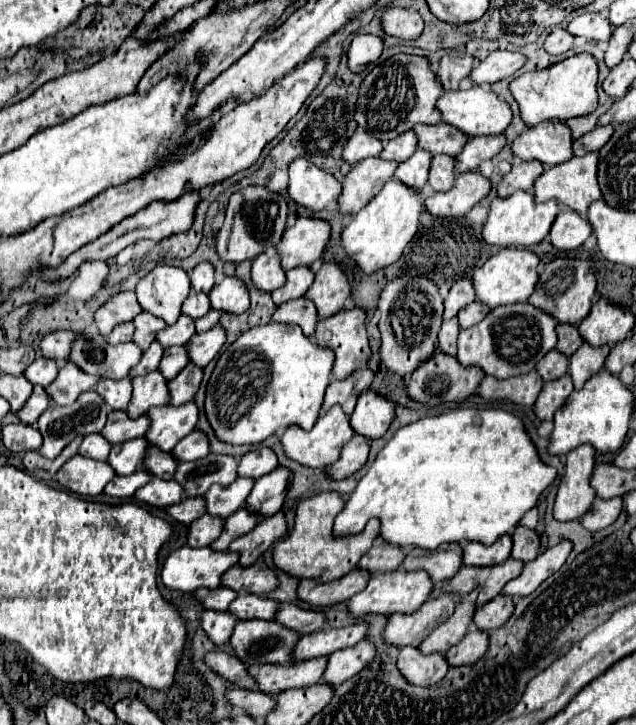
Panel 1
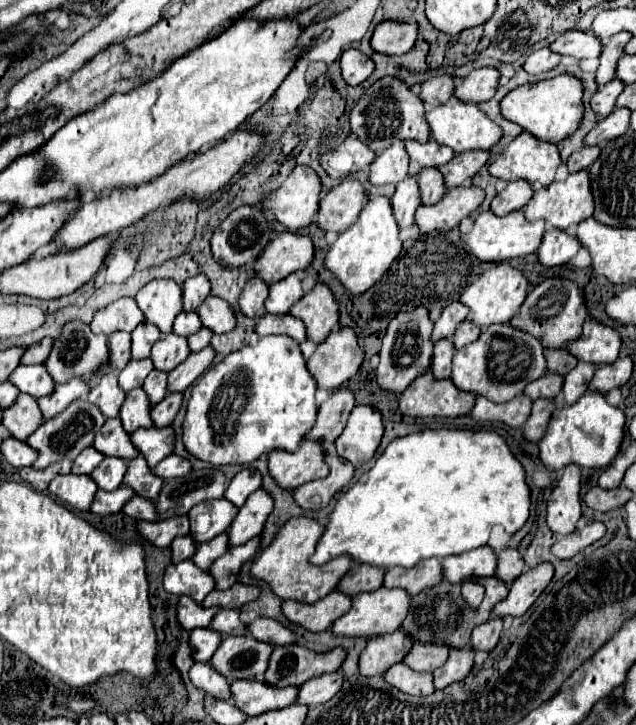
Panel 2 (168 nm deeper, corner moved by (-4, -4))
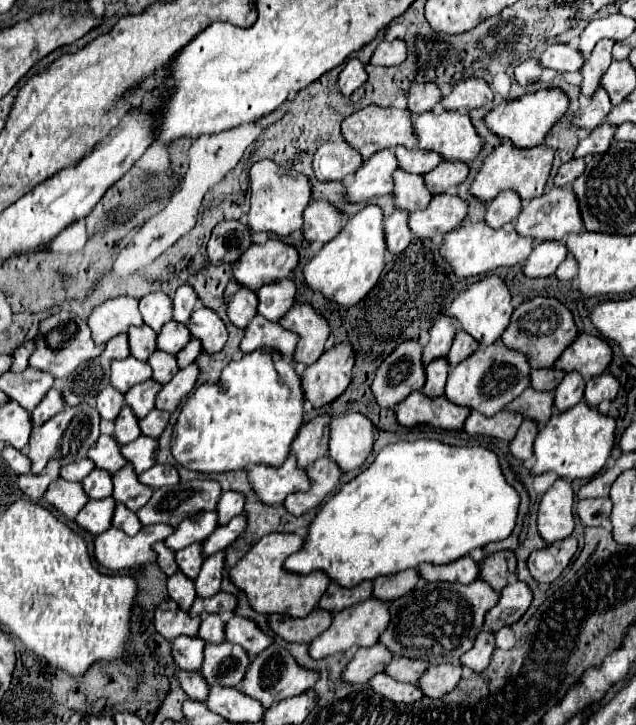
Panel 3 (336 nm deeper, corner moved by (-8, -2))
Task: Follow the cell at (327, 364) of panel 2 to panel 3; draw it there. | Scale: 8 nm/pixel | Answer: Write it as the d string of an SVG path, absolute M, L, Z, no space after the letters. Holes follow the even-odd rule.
M337 344L325 350L321 358L315 364L307 366L301 376L305 400L309 400L313 408L329 406L347 390L353 364L355 354L349 344Z

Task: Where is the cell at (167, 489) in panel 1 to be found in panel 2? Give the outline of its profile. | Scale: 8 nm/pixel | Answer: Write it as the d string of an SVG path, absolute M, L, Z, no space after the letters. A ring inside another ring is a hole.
M135 496L131 498L125 506L123 506L123 512L131 518L137 518L137 520L157 520L159 512L157 512L157 504L155 500L147 500L147 498L141 498L141 496Z

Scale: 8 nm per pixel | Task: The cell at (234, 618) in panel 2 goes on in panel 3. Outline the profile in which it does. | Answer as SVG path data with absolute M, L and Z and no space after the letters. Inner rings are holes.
M217 614L203 616L203 618L201 618L199 632L197 632L197 638L205 640L207 644L219 644L219 642L223 642L223 638L225 638L223 628L225 628L225 624L219 620Z

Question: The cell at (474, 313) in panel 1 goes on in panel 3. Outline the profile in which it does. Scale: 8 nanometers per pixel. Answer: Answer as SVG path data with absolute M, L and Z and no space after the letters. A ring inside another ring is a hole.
M457 330L455 338L453 338L453 344L451 344L451 350L449 350L449 354L447 354L449 366L457 366L457 364L463 362L465 358L469 358L477 348L479 348L479 344L477 344L467 332Z

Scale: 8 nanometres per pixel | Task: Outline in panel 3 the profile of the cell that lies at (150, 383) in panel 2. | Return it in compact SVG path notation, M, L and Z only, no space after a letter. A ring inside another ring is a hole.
M151 380L141 382L125 394L125 402L129 404L129 408L137 418L143 418L155 408L155 396L159 390L161 390L161 384L153 384Z

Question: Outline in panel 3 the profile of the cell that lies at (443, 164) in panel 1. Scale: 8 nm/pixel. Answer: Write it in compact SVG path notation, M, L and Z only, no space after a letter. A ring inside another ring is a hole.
M393 172L393 202L395 208L415 212L423 210L429 204L431 196L425 192L425 180L421 176L409 176L407 172Z

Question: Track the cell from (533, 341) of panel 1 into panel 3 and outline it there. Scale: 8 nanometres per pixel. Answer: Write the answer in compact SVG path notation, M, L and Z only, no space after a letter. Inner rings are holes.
M497 340L495 344L487 346L485 352L477 350L473 356L469 356L469 360L463 360L457 364L457 368L451 368L445 386L445 398L457 406L477 410L483 416L495 416L505 408L505 404L515 400L529 386L529 372L531 366L525 356L505 348L501 340Z

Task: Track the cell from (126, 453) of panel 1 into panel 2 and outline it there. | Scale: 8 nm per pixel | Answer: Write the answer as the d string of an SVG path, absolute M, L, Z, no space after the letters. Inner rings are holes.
M107 456L97 470L93 470L91 478L97 482L99 488L103 490L115 490L123 484L123 476L127 470L127 460L125 458L117 458L117 456Z

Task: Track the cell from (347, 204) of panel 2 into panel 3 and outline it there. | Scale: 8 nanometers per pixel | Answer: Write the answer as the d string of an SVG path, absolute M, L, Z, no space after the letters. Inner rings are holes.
M323 200L309 202L309 206L303 212L303 238L307 242L317 240L321 244L327 244L341 230L339 216L341 214Z

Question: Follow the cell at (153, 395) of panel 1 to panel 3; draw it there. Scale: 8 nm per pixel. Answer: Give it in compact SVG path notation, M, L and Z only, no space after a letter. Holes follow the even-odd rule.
M125 406L119 416L115 418L115 430L113 430L113 438L119 446L125 446L133 440L137 440L141 436L141 430L137 428L137 418L133 418L133 412L129 406Z

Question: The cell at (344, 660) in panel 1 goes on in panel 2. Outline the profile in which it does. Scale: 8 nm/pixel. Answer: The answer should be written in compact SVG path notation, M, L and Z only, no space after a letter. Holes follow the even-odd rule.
M339 670L311 678L301 686L297 702L305 706L319 706L329 698L333 698L333 694L337 694L337 690L341 688L341 682L343 682L343 674Z

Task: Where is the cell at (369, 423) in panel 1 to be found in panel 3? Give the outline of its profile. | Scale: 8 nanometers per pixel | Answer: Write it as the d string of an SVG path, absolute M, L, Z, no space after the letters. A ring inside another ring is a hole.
M345 414L329 424L329 458L343 470L359 468L373 448L373 422L363 414Z

